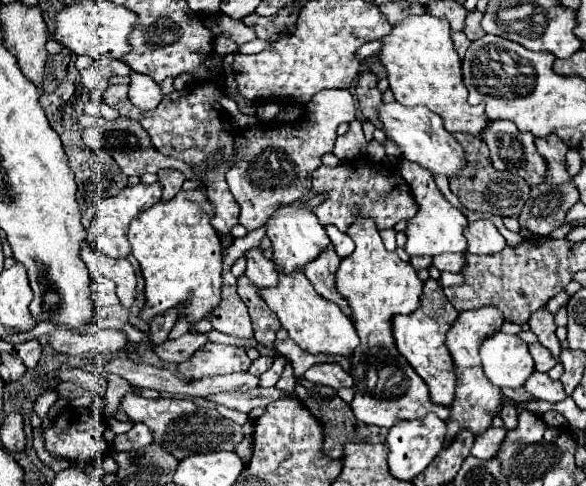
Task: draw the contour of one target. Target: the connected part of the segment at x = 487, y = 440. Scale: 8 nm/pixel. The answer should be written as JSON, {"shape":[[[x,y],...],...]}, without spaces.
{"shape":[[[488,427],[484,433],[480,433],[476,437],[474,447],[472,447],[472,455],[480,457],[480,459],[494,457],[494,453],[498,451],[498,445],[502,443],[504,437],[506,437],[506,429],[504,427]]]}

